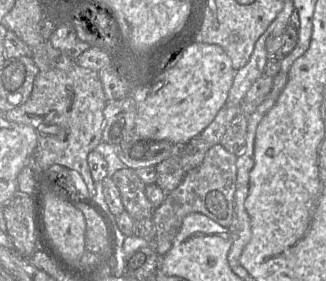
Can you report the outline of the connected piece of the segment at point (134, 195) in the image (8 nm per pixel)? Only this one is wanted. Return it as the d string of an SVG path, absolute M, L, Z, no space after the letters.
M125 167L111 177L118 187L126 212L134 220L152 218L155 208L145 194L146 184L136 170Z

